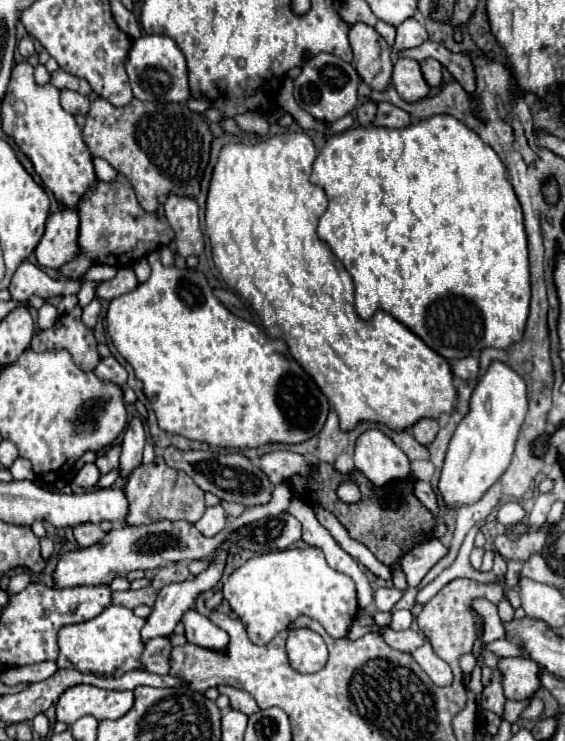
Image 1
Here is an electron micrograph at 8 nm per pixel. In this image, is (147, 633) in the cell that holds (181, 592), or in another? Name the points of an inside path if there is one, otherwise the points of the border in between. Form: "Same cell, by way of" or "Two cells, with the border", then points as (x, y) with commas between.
Same cell, by way of (163, 629)

